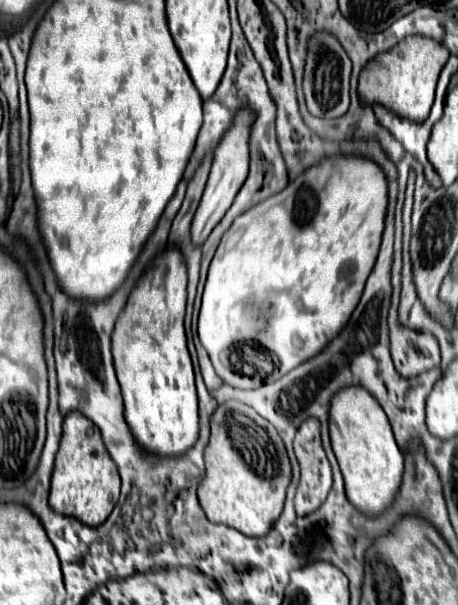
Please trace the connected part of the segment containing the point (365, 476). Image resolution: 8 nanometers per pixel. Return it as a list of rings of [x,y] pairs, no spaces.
[[[359,385],[337,391],[329,405],[329,437],[345,479],[345,493],[349,501],[365,515],[385,511],[393,503],[401,485],[403,455],[393,439],[385,411],[377,407],[377,399],[369,397],[369,391]]]

